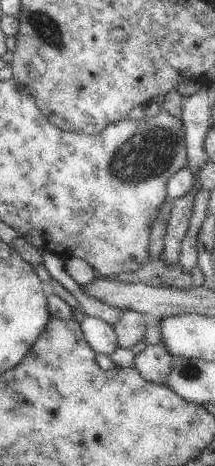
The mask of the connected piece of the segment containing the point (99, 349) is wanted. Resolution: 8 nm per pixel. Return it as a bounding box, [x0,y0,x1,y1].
[81,317,118,356]

